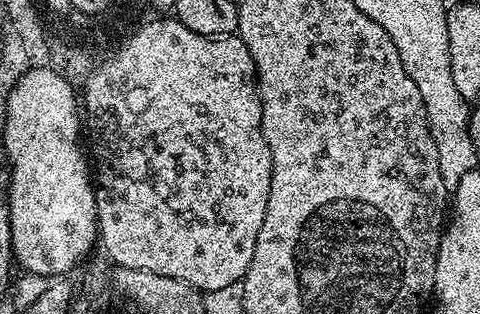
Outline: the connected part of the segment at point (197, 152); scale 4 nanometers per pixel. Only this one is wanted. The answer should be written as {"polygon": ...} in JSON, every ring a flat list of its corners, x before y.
{"polygon":[[149,19,148,28,141,29,141,33,137,33,137,37,133,37,133,41,129,41,129,45,125,45,125,49,121,49,121,53,117,53,117,57,113,57,113,61,109,61,109,65,105,65,105,69,101,69,101,73,97,73,97,77,93,77,93,81,89,81,89,84,83,87,83,113,93,125,94,157,97,173,101,173,101,193,97,193,97,202,101,201,97,206,99,245,100,248,105,248,106,255,114,261,112,264,123,269,155,271,155,275,171,275,171,279,183,279,183,283,191,283,205,295,219,291,223,287,238,284,241,278,245,276,247,267,251,267,251,255,255,255,255,243,259,239,259,227,263,227,263,215,267,215,267,195,271,195,271,171,273,170,271,147,267,147,261,130,261,91,257,87,257,68,251,59,251,51,247,51,243,39,236,35,204,37,195,31,191,31,191,27,187,27,176,19,170,19,170,21]]}

